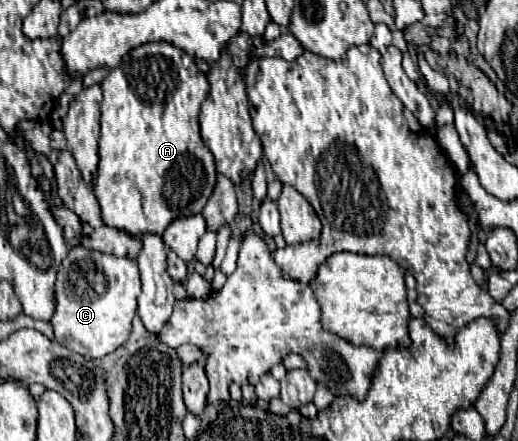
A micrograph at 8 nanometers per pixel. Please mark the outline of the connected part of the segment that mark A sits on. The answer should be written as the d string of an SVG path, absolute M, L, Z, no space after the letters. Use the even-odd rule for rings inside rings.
M164 41L144 43L132 49L122 57L118 67L110 69L102 81L104 99L100 103L100 163L92 181L94 195L102 209L104 225L126 231L134 237L142 237L144 233L162 235L178 215L188 217L202 211L216 183L214 157L210 157L208 147L202 143L198 123L200 105L206 99L208 89L208 79L196 67L192 57Z

